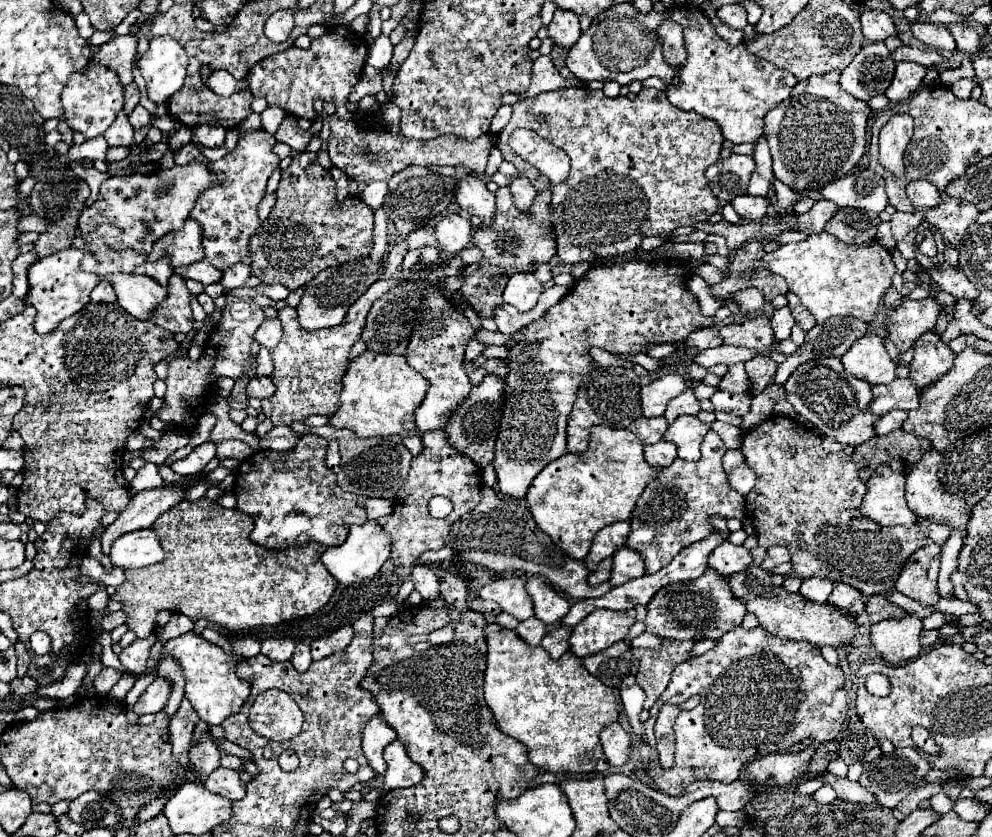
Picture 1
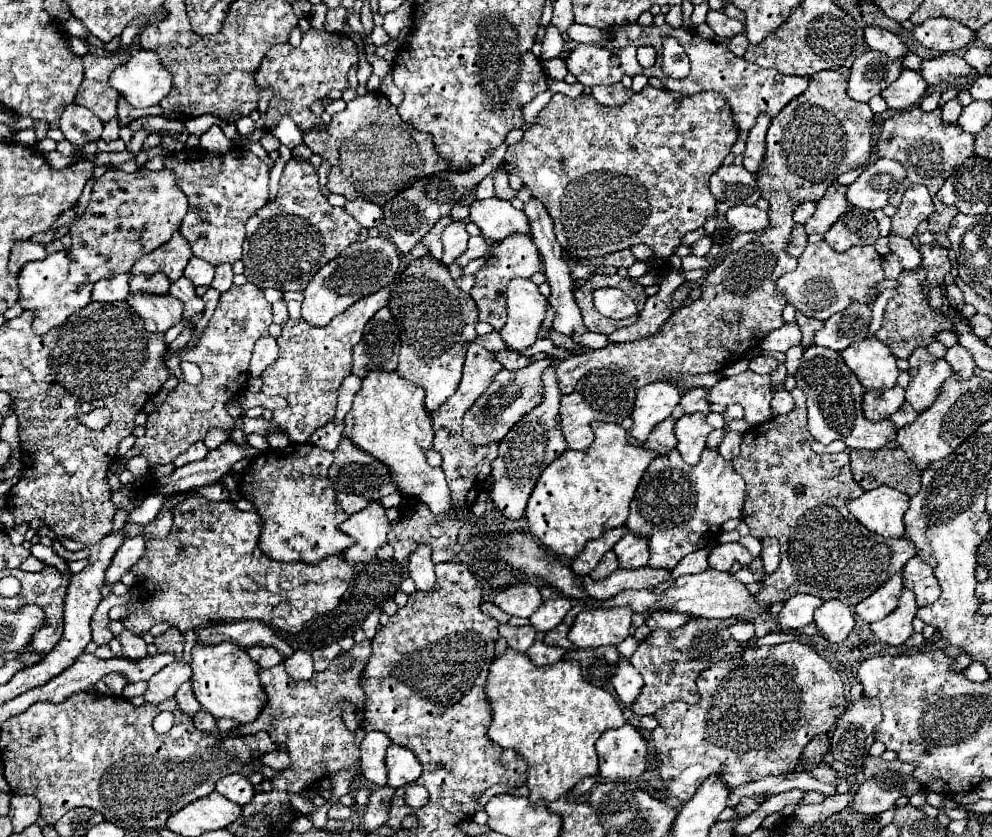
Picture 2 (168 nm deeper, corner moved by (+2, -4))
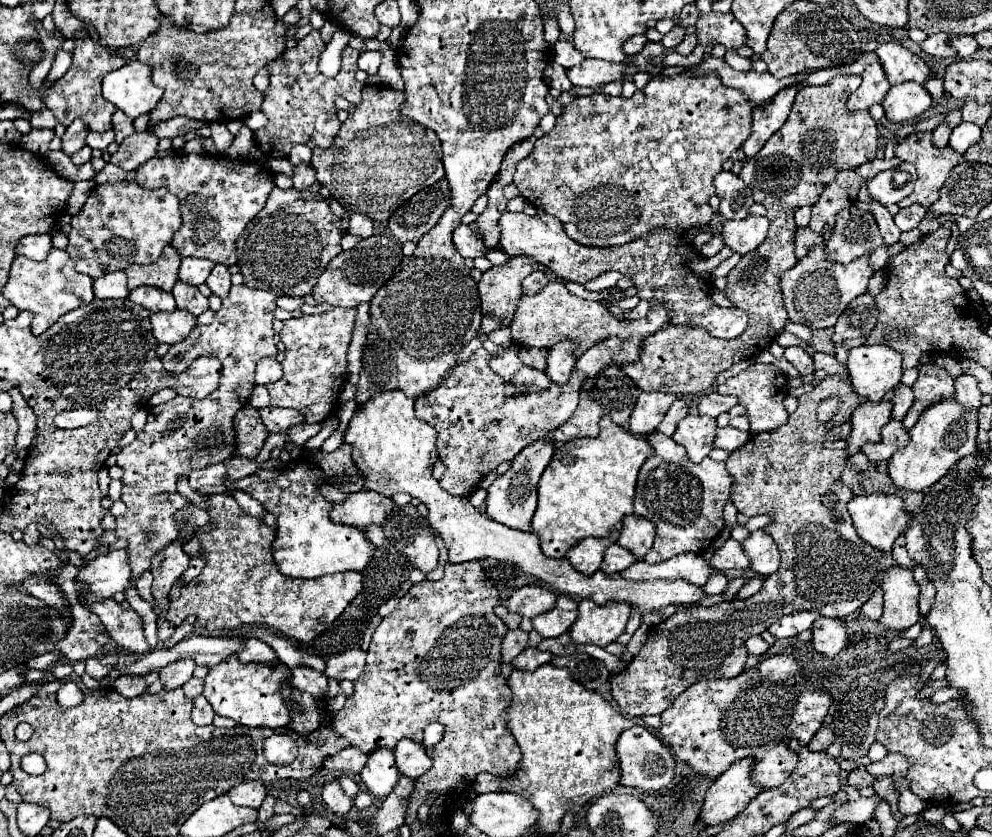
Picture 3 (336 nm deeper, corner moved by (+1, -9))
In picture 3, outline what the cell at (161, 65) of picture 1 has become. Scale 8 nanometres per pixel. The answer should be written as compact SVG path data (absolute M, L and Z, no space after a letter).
M133 59L103 77L103 97L129 119L137 119L139 115L155 109L163 97L163 89L153 85L149 65Z

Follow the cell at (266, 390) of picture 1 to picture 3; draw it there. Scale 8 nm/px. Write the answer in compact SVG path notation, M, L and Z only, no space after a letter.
M265 407L265 409L259 409L259 413L261 413L261 421L265 423L265 427L271 433L281 433L283 429L287 429L291 425L303 423L303 417L301 417L301 413L297 413L297 409Z

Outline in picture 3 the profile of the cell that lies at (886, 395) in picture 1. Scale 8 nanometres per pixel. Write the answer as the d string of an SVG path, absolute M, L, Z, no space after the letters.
M863 401L851 417L851 435L847 439L847 455L853 455L859 451L859 447L867 441L879 441L881 439L881 427L891 421L891 401Z

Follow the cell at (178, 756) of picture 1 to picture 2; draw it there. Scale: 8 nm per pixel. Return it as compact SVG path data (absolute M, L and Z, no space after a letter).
M184 682L184 684L178 688L176 700L178 700L182 712L188 714L188 716L194 716L194 714L200 710L200 704L198 704L194 692L192 692L192 682Z

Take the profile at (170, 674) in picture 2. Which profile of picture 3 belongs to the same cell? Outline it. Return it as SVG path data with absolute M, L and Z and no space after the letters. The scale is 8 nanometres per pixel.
M185 659L185 661L175 661L175 663L169 663L165 669L161 669L159 673L159 679L163 683L163 691L175 691L179 687L183 687L191 675L193 675L193 669L195 669L195 663Z

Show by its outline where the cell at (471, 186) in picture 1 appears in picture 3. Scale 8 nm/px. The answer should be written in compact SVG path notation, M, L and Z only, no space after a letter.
M505 211L501 215L499 233L501 233L499 245L509 257L513 255L533 257L537 263L549 267L557 277L565 281L575 281L585 285L589 279L595 279L605 271L619 271L631 277L641 299L663 301L665 305L669 305L669 317L671 323L675 325L677 323L701 325L713 337L721 339L737 339L747 327L749 317L743 311L735 307L731 309L717 307L709 297L711 271L721 261L733 255L733 251L727 245L713 257L701 257L697 249L691 243L687 243L685 235L677 237L677 233L673 235L667 229L659 229L657 233L649 233L645 241L631 241L629 245L609 247L609 249L589 249L569 239L561 229L561 221L557 221L547 213L527 217L525 213L511 213L511 211Z

